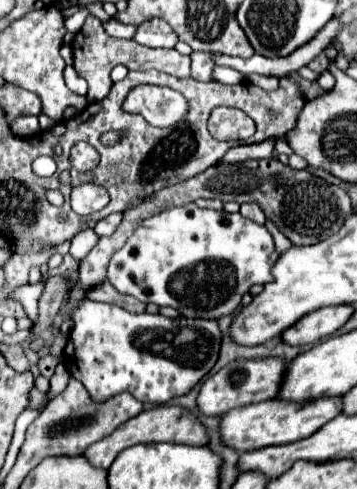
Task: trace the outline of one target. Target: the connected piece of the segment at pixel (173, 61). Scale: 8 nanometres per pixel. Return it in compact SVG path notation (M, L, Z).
M89 16L85 20L83 32L75 34L71 48L73 48L73 66L75 66L77 74L81 78L85 78L87 84L89 84L89 92L87 92L89 104L103 100L109 94L109 90L113 86L111 70L117 64L125 64L129 70L151 70L151 68L155 68L155 70L161 70L161 72L167 72L167 74L173 74L173 76L179 76L179 78L189 76L189 66L191 66L191 56L183 56L175 48L173 50L155 50L155 48L135 44L135 40L117 40L117 38L107 36L101 20L93 18L93 16Z

